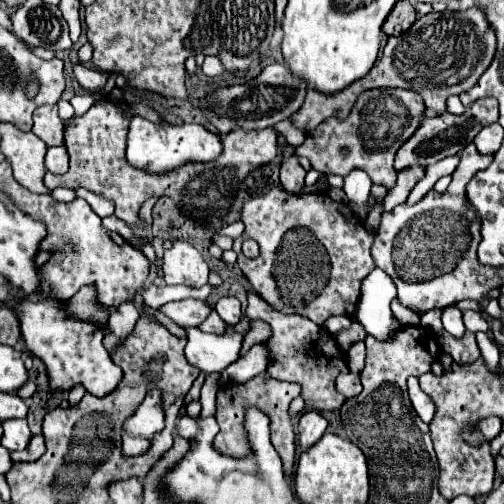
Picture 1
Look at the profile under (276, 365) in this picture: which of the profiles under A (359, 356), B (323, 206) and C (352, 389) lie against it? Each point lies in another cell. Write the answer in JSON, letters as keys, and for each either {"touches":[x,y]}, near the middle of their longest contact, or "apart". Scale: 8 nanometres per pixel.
{"A":{"touches":[346,363]},"B":{"touches":[284,313]},"C":{"touches":[339,391]}}

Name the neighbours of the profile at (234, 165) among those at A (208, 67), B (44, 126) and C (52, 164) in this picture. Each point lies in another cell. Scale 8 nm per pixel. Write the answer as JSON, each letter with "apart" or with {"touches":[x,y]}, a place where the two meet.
{"A":"apart","B":{"touches":[63,133]},"C":{"touches":[69,163]}}

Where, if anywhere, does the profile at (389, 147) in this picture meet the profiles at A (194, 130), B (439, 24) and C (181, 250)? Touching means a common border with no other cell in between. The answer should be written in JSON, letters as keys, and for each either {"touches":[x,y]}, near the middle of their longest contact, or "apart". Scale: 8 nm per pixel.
{"A":"apart","B":{"touches":[364,91]},"C":"apart"}

